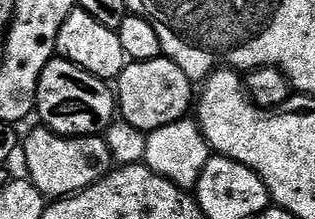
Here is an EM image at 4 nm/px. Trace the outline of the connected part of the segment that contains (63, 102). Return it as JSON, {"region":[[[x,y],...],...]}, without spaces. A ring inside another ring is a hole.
{"region":[[[60,57],[46,63],[37,86],[35,115],[48,130],[66,137],[97,137],[112,126],[118,111],[114,88],[106,80]]]}

